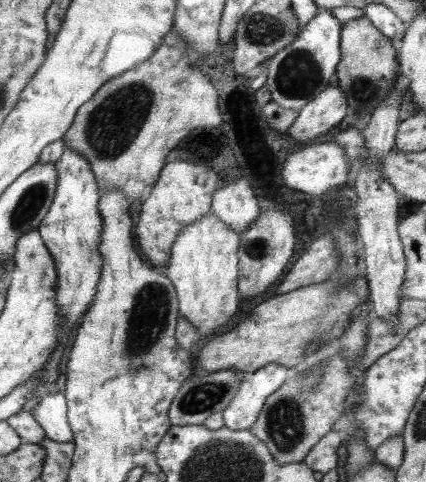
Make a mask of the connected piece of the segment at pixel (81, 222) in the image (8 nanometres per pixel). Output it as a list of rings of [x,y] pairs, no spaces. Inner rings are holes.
[[[66,146],[66,153],[56,162],[60,172],[60,186],[56,202],[44,224],[38,230],[49,250],[57,259],[61,282],[58,290],[58,305],[64,316],[64,328],[71,336],[71,328],[82,320],[81,316],[96,300],[103,279],[104,254],[101,250],[105,222],[101,216],[102,190],[93,165],[78,150]]]

